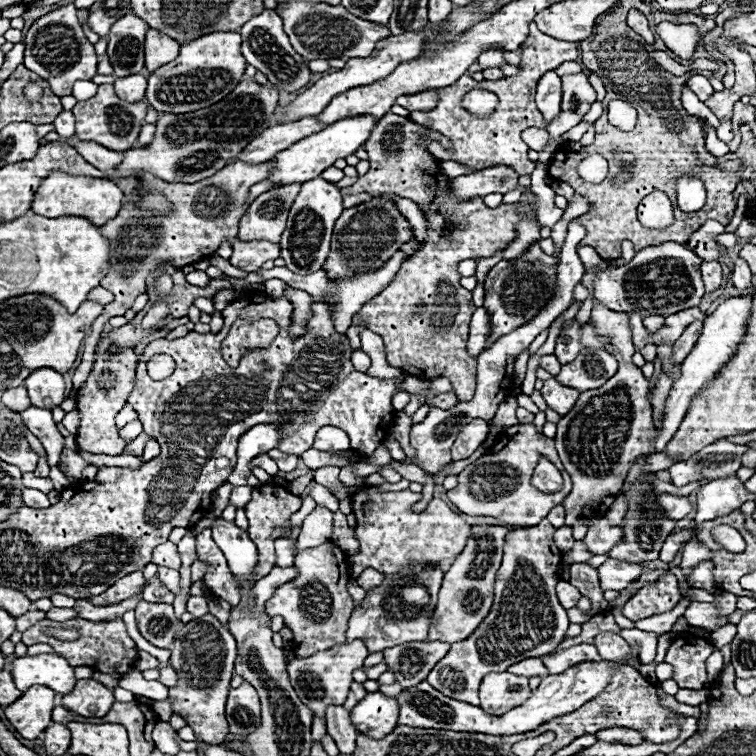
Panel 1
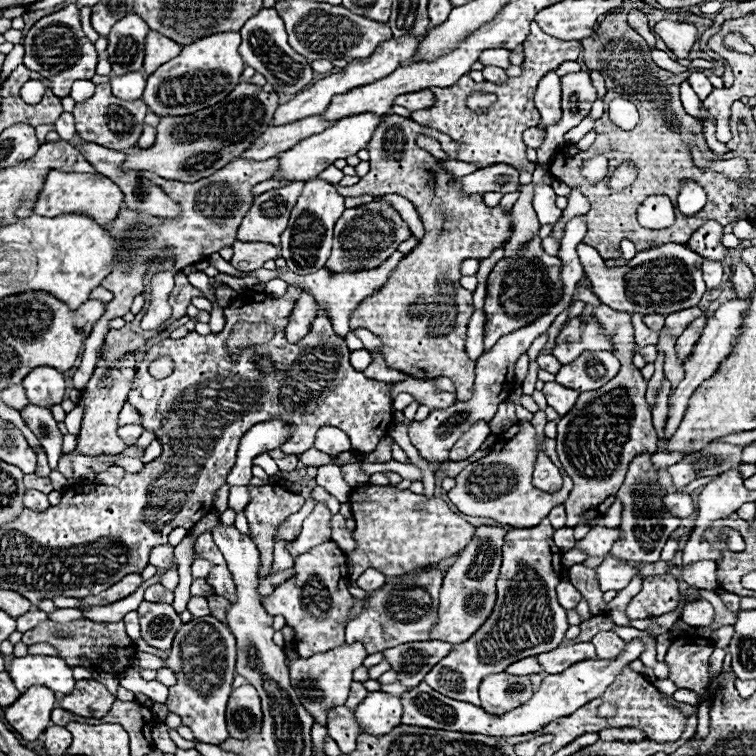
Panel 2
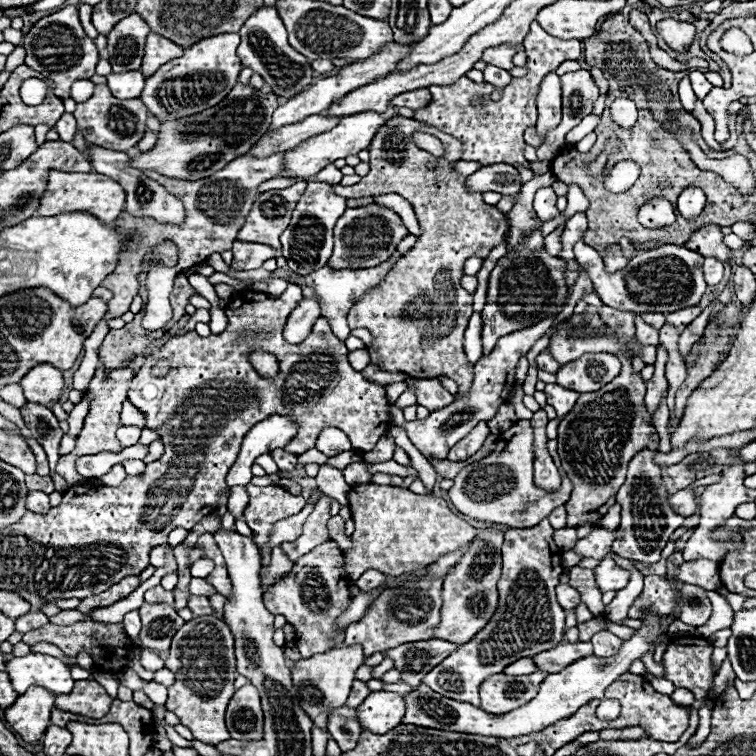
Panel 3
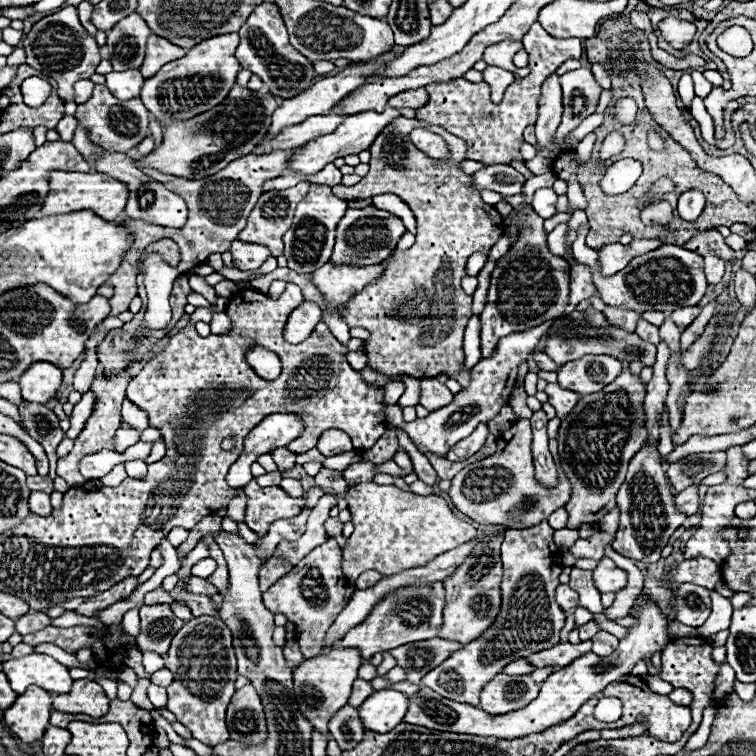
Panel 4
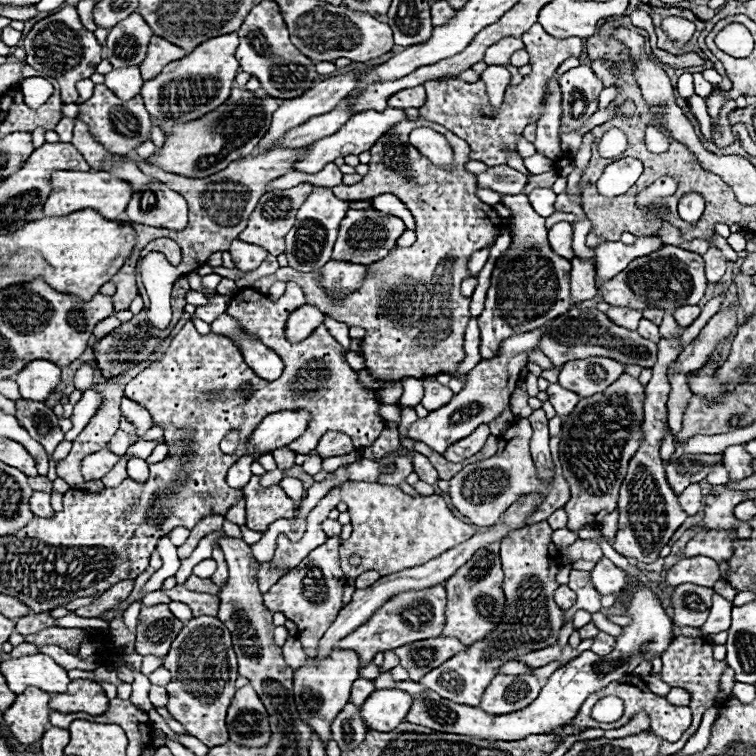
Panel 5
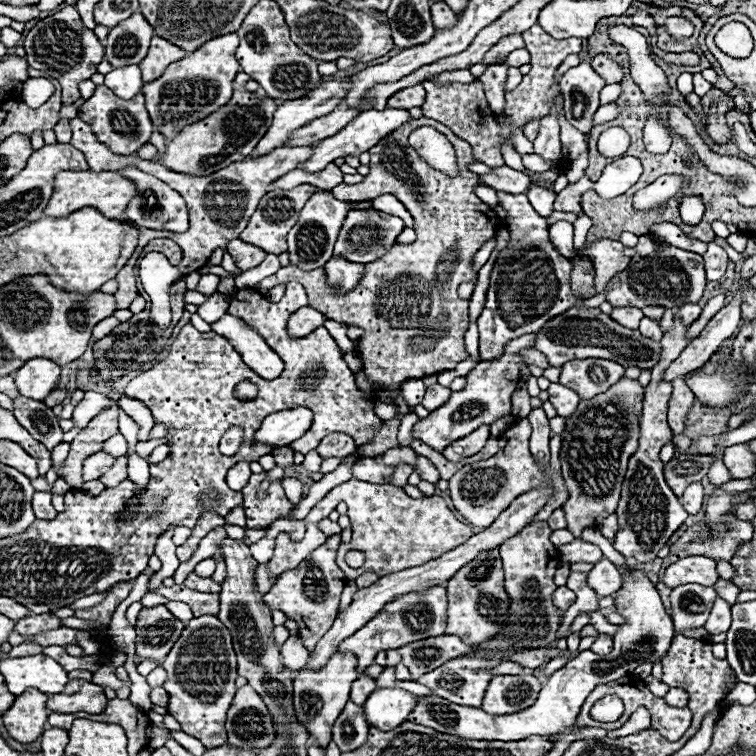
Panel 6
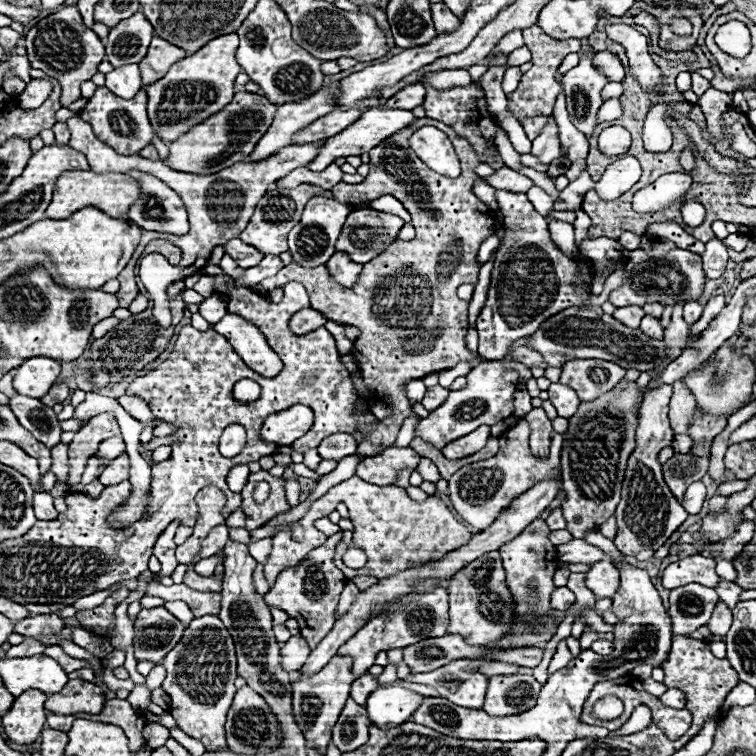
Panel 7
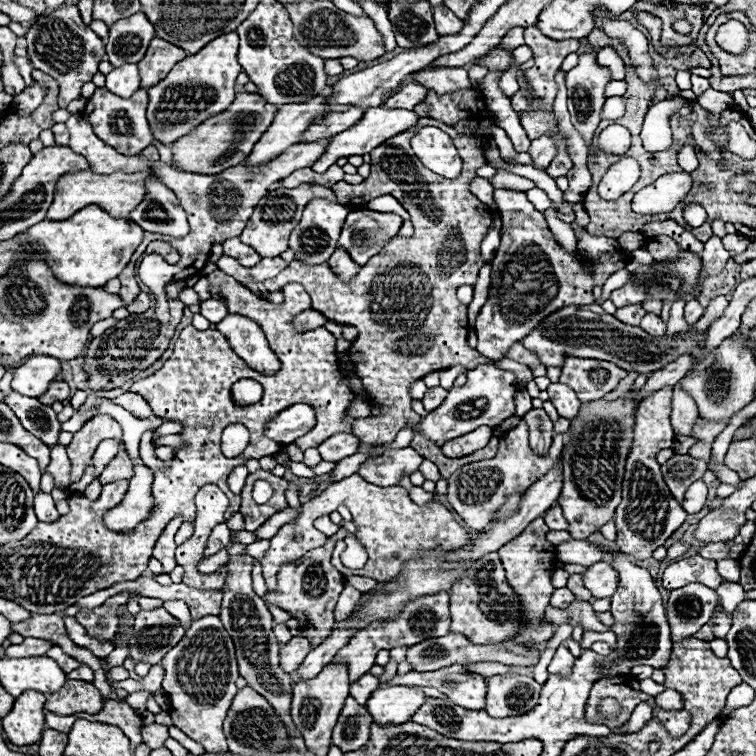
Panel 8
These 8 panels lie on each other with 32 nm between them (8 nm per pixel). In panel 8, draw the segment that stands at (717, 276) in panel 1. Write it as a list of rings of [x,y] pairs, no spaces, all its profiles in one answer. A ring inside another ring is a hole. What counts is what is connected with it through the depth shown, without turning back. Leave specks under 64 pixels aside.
[[[712,236],[712,238],[704,244],[704,252],[702,252],[700,256],[702,256],[704,270],[706,270],[708,276],[718,276],[718,274],[724,270],[728,258],[730,258],[728,250],[722,246],[722,242],[720,242],[718,236]]]

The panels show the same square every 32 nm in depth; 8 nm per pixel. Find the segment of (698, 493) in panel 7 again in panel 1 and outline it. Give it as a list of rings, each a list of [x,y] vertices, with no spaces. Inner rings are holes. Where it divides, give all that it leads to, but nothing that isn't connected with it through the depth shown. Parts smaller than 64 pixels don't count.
[[[660,494],[660,496],[656,496],[656,502],[658,502],[660,510],[664,512],[664,516],[670,520],[682,520],[690,512],[688,498],[676,498],[670,494]]]

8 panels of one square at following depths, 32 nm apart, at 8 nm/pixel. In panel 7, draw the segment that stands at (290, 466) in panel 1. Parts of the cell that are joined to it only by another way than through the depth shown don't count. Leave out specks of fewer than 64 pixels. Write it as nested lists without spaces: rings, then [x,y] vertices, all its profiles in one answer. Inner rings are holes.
[[[278,446],[278,448],[276,448],[276,452],[274,452],[272,456],[274,456],[274,460],[276,460],[276,464],[278,464],[278,466],[284,466],[284,468],[288,468],[288,466],[292,464],[290,446]]]

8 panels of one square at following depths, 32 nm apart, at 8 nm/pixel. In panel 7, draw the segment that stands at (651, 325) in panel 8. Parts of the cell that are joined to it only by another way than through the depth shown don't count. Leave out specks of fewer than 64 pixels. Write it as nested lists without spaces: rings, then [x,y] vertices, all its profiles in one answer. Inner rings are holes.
[[[644,316],[644,318],[642,318],[640,330],[642,330],[646,336],[656,338],[656,340],[660,340],[660,338],[664,336],[664,328],[662,328],[660,320],[656,320],[656,318],[652,318],[652,316]]]

